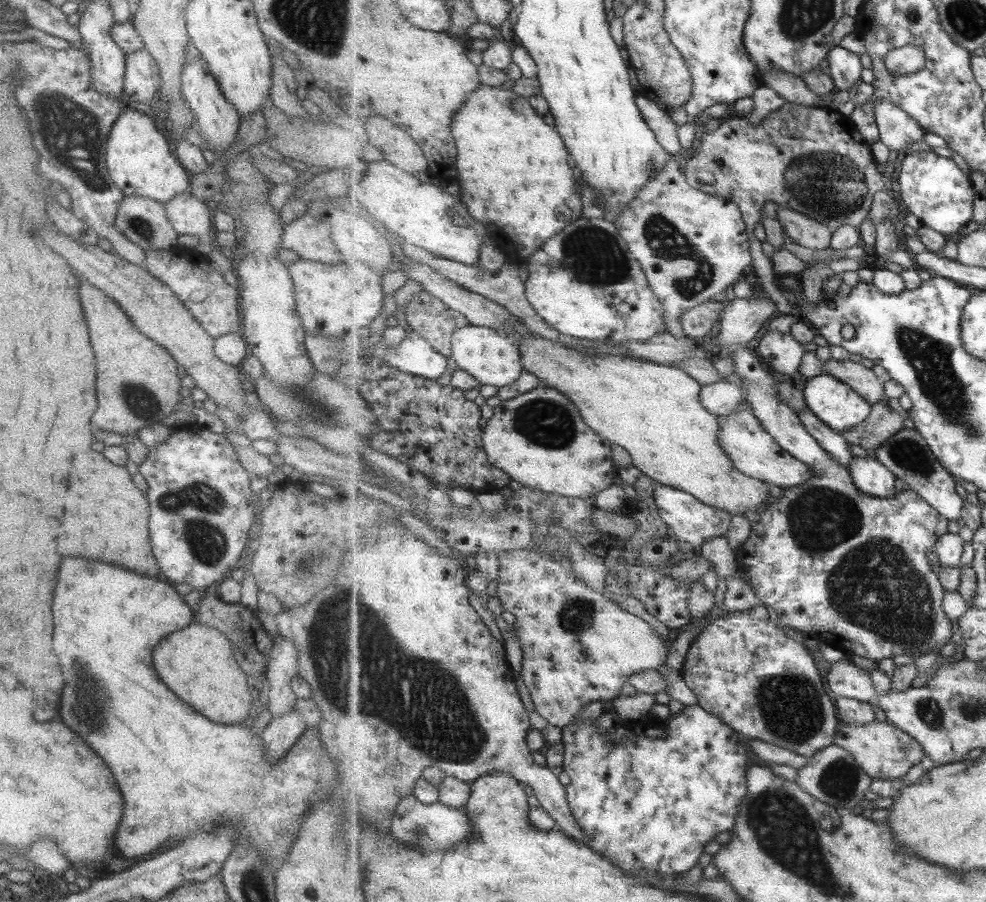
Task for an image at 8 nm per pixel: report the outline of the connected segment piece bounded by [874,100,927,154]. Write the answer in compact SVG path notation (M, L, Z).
M879 101L874 115L882 141L892 150L909 154L908 148L926 138L926 129L914 117L891 101Z

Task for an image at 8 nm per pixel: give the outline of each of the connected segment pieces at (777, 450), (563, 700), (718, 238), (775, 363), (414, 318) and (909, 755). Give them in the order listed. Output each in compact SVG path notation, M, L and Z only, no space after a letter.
M747 397L740 404L740 410L736 414L722 418L720 443L730 453L730 457L734 459L734 463L740 471L755 479L766 481L769 485L775 484L789 490L814 479L812 469L797 456L788 452L781 444L778 444L776 438L766 430L766 426L756 416L756 412L754 412Z
M524 549L524 550L512 550L512 552L500 552L500 561L502 561L501 578L498 584L498 594L503 600L503 606L508 612L514 614L516 622L514 623L514 629L516 629L516 635L522 644L524 650L524 668L522 668L520 674L524 677L524 681L533 694L534 702L537 706L537 712L540 713L546 720L550 721L550 724L559 726L561 728L568 727L572 724L584 708L588 708L592 702L613 700L618 697L622 688L630 683L630 678L638 672L644 672L644 670L658 670L660 666L664 666L668 660L670 660L670 648L672 644L670 641L662 638L662 634L650 624L646 622L644 618L640 618L632 612L626 611L625 608L620 606L616 600L610 599L604 596L602 592L590 588L590 585L585 584L583 579L580 579L574 571L574 562L570 557L563 558L561 561L556 561L555 558L546 556L545 553L540 550Z
M676 158L670 159L663 172L646 183L636 200L626 207L626 211L615 223L641 261L654 293L664 303L667 310L666 325L680 340L689 338L682 324L683 315L697 306L730 295L731 289L746 276L744 270L754 262L748 223L741 206L726 197L694 188L687 180L684 170L680 169Z
M768 331L762 340L755 345L759 356L776 372L788 375L800 372L800 366L806 356L806 347L792 334L779 331Z
M426 290L415 295L406 314L413 332L426 337L438 352L450 357L453 356L455 332L472 324L464 314L452 310L440 298Z
M874 720L872 724L856 724L856 726L844 724L838 731L836 745L852 752L864 766L864 770L876 780L902 779L916 764L923 764L927 768L932 766L930 756L922 743L889 720L884 722Z

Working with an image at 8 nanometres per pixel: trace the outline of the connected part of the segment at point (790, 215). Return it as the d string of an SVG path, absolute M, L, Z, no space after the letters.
M789 206L780 209L780 220L789 236L806 248L830 249L834 232L828 224L818 222L818 219L802 214Z

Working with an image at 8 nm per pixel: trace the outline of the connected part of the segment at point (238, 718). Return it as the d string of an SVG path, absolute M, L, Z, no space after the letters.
M192 622L190 626L170 634L154 648L154 666L162 682L180 700L190 704L208 720L214 720L218 724L250 722L248 716L257 701L248 690L246 674L240 670L238 662L234 659L230 640L216 627Z

